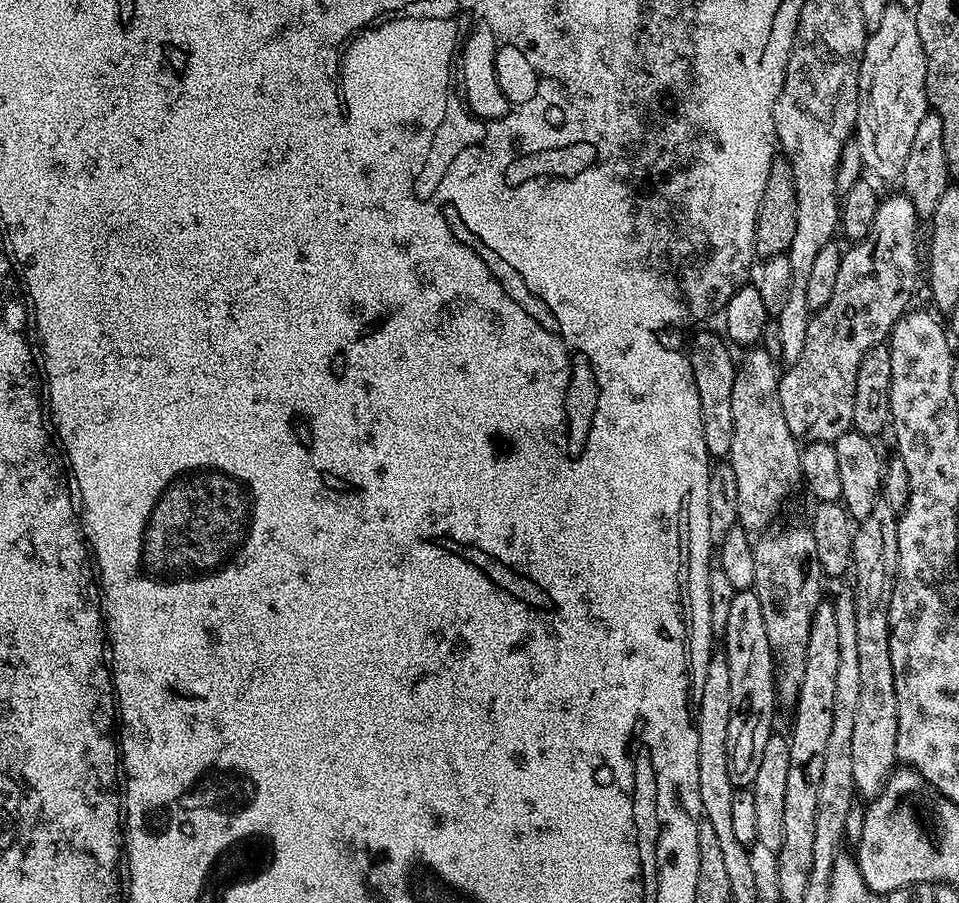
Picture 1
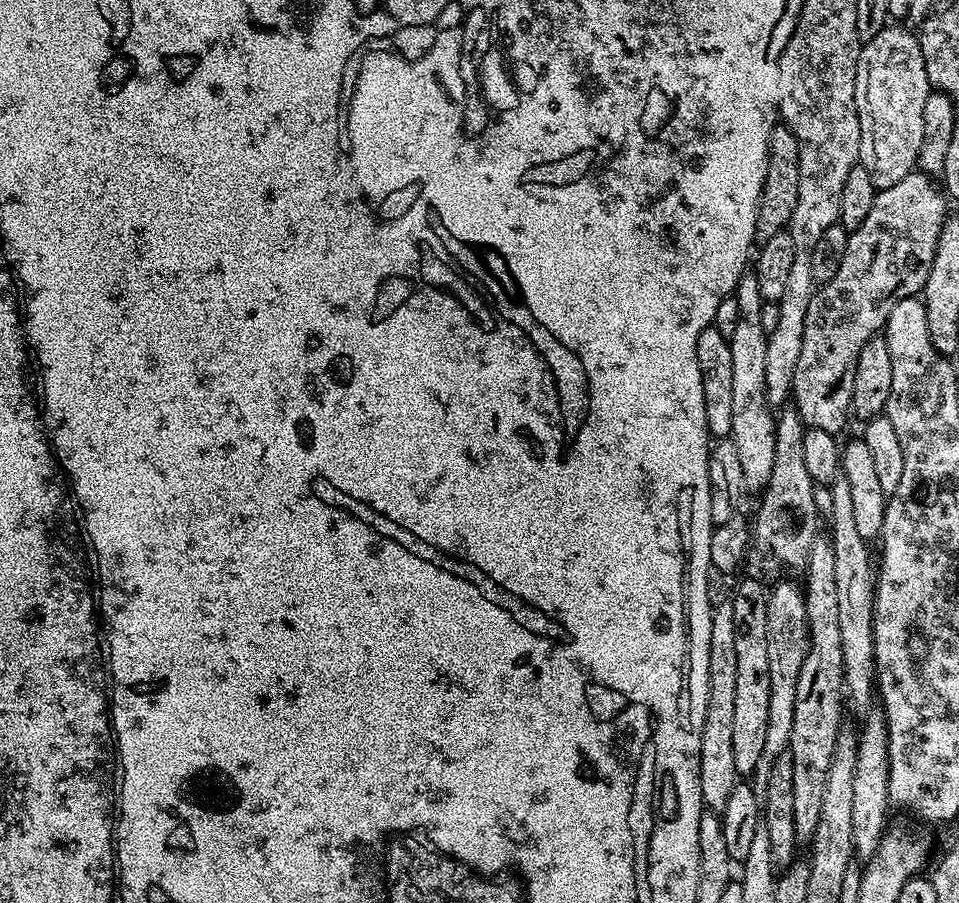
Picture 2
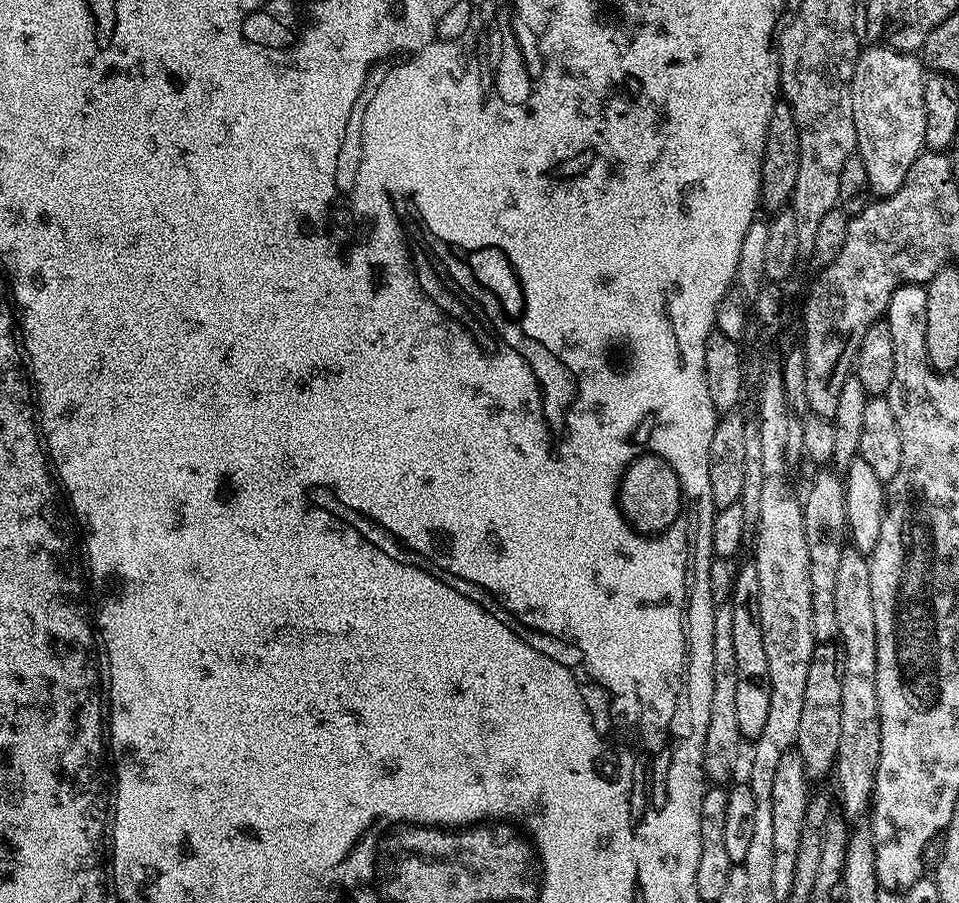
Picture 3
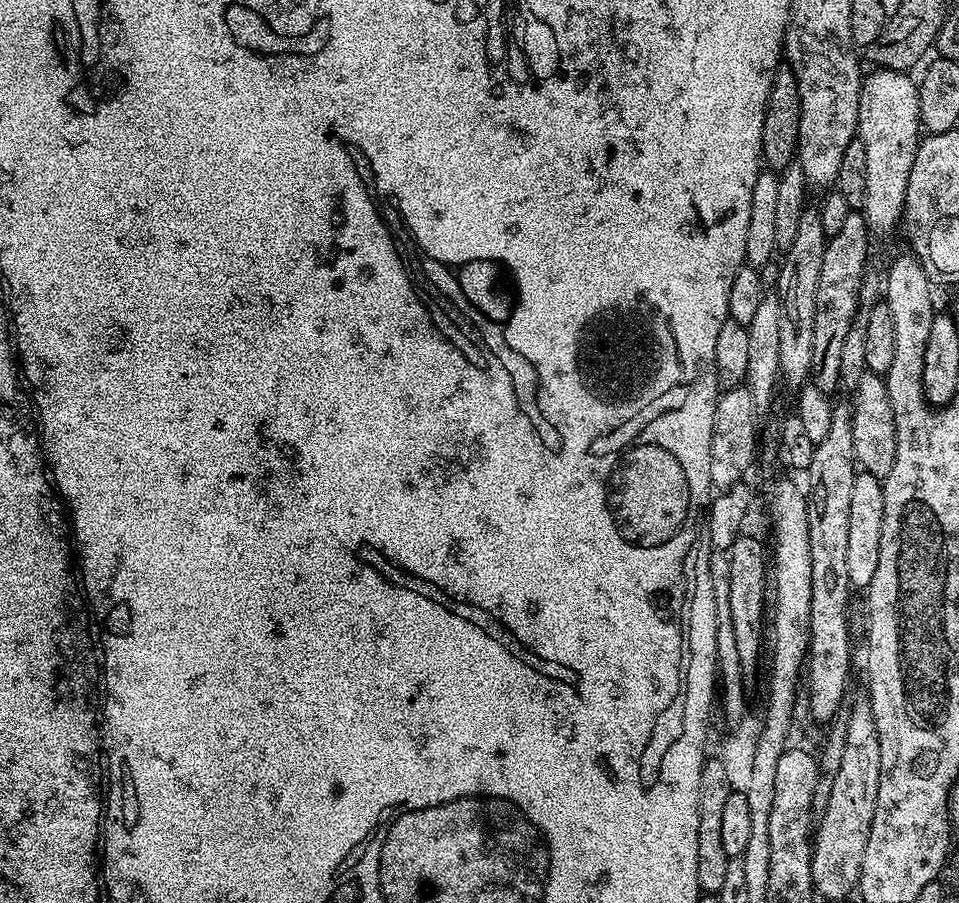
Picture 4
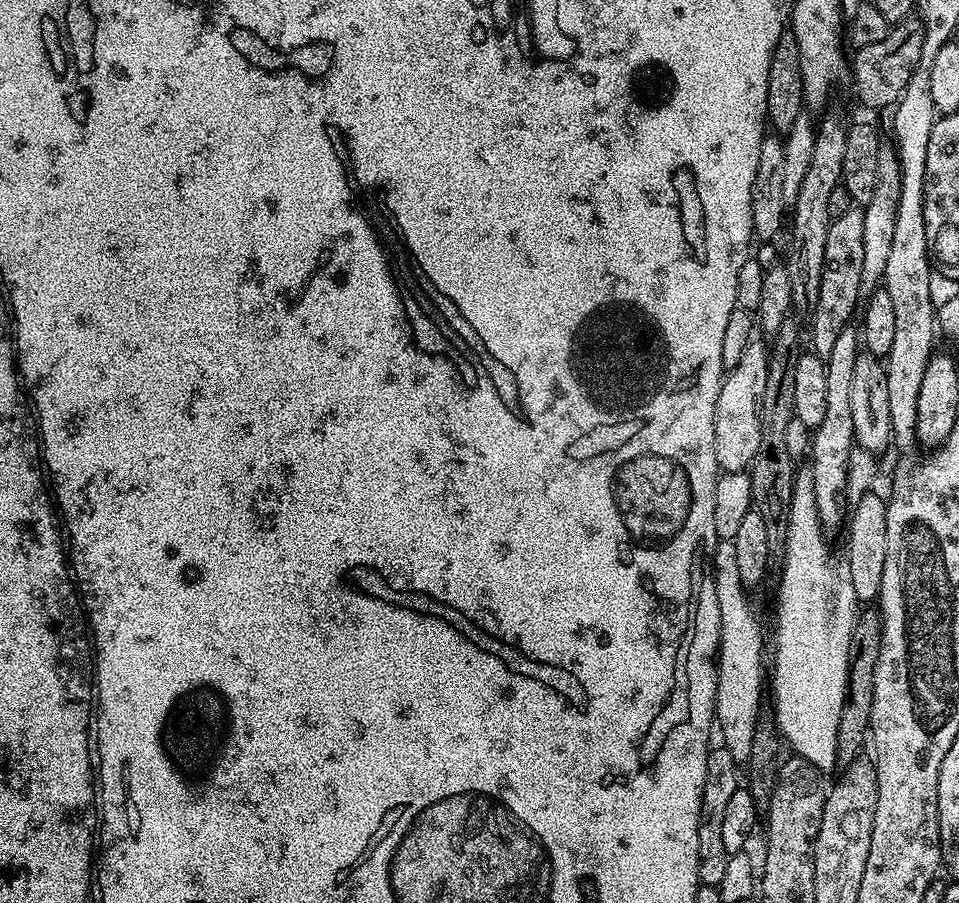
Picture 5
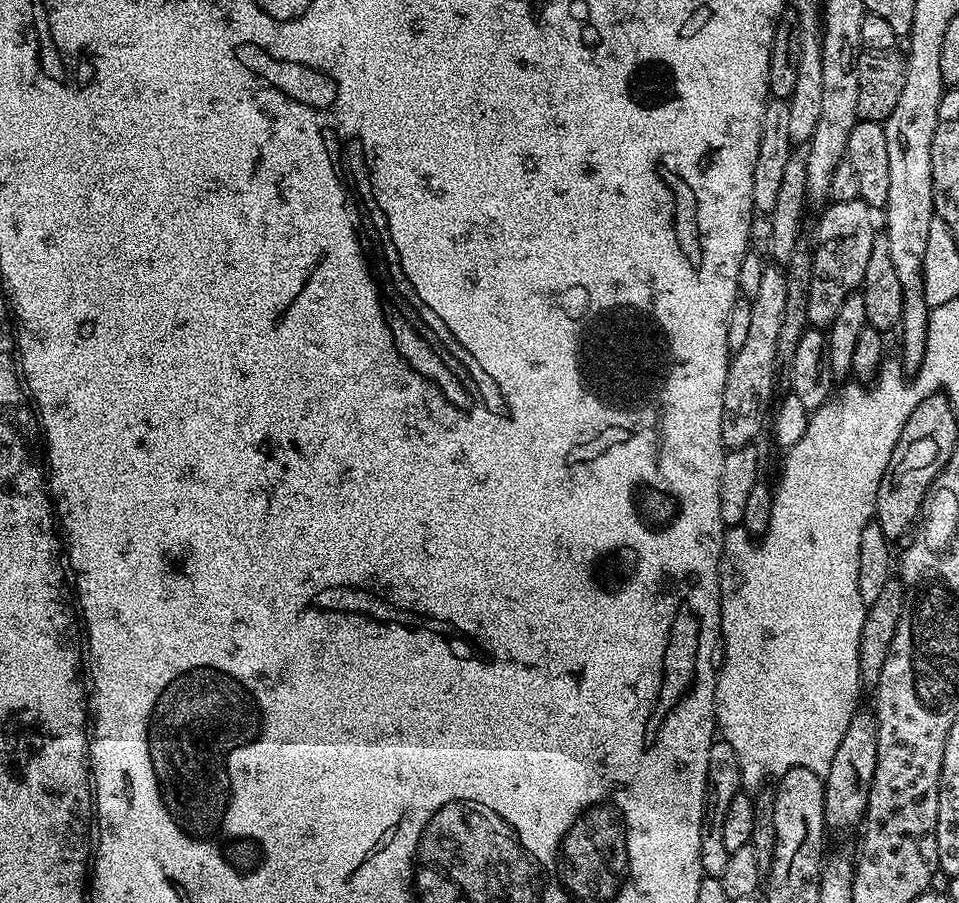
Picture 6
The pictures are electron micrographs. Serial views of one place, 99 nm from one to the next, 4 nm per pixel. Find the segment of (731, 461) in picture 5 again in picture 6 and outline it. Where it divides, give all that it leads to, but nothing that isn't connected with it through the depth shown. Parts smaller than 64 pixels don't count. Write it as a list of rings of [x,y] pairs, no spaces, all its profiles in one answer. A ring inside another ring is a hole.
[[[776,266],[765,267],[762,286],[758,286],[758,294],[751,297],[752,309],[746,343],[743,344],[742,350],[738,350],[731,357],[726,374],[722,410],[722,442],[725,449],[741,448],[753,443],[757,439],[755,436],[759,434],[760,427],[763,424],[765,427],[766,417],[773,403],[772,387],[776,384],[778,334],[781,332],[782,316],[786,310],[786,288],[785,273]]]

